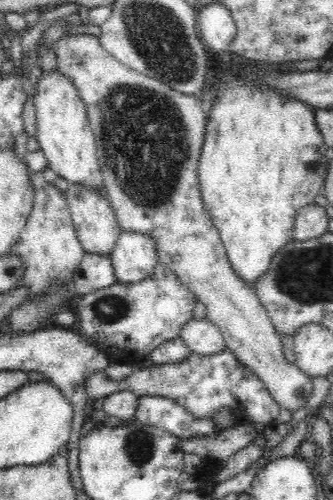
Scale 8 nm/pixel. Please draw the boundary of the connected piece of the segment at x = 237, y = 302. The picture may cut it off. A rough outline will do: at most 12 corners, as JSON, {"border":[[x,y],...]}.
{"border":[[80,30],[52,44],[121,230],[154,240],[280,409],[285,358],[203,204],[209,116]]}

